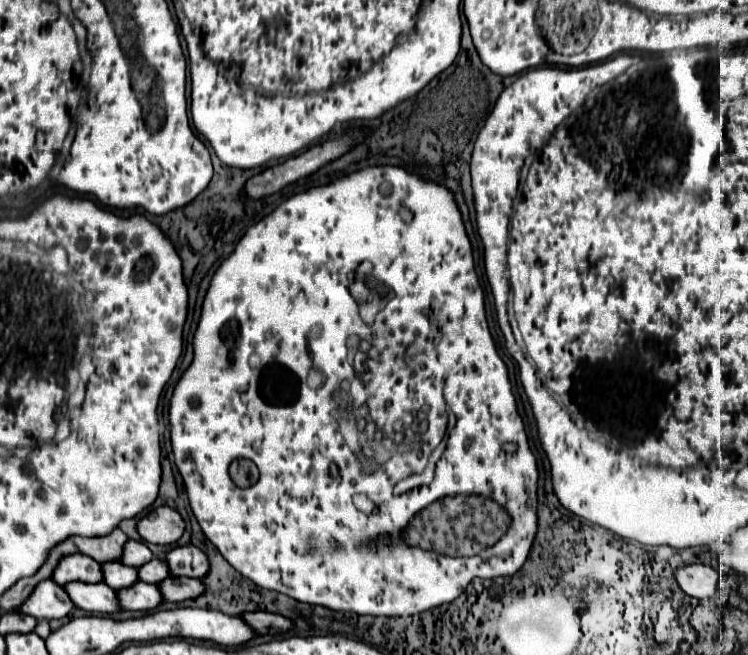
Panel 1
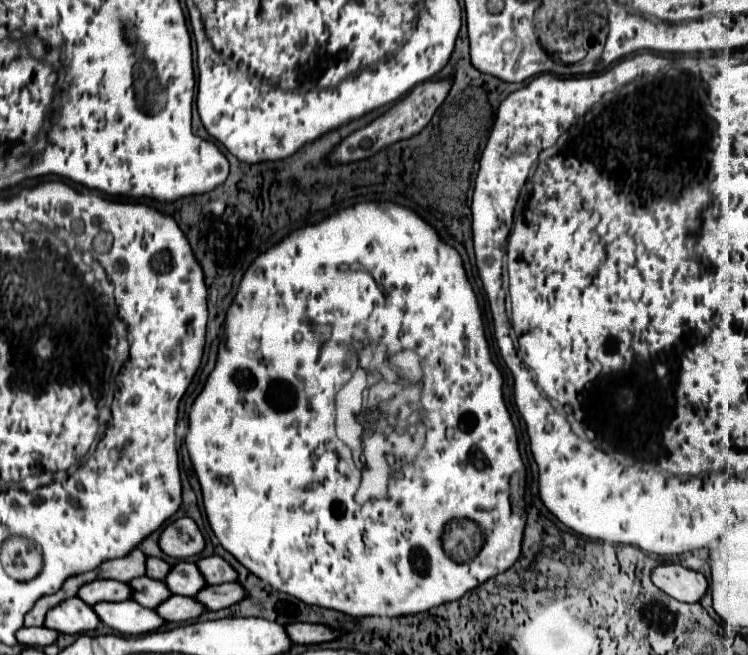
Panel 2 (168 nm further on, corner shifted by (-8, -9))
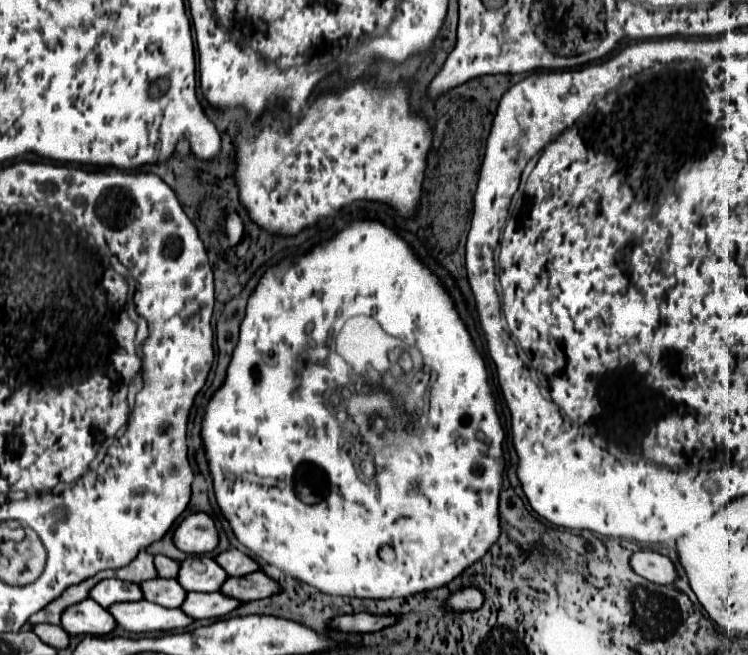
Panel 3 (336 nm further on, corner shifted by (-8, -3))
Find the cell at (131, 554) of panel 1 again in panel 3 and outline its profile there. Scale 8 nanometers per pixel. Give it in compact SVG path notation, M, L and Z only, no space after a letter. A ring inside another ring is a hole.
M155 556L155 568L161 578L177 578L179 562L167 558L167 556Z

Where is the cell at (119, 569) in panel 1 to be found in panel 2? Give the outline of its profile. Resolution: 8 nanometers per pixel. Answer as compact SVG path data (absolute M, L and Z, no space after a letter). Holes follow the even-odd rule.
M147 576L131 580L129 586L133 588L133 600L137 600L145 608L157 608L161 602L165 602L171 596L165 582Z

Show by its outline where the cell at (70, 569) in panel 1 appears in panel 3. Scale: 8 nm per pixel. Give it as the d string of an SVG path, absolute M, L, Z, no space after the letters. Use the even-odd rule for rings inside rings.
M101 580L93 590L89 592L89 598L93 598L103 608L109 608L115 602L133 602L141 600L143 592L139 584L123 582L123 580Z

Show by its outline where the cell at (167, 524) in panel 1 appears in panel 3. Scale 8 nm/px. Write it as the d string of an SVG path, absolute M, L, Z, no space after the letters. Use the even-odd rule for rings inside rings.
M189 514L173 532L173 544L185 554L211 552L217 546L217 530L213 520L203 514Z

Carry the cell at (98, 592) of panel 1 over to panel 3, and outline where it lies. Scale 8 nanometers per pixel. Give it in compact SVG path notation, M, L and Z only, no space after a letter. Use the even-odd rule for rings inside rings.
M137 600L137 602L117 602L117 606L109 608L109 614L115 618L119 626L123 626L129 632L165 632L165 630L177 630L185 628L193 622L193 618L185 616L179 608L169 610L163 606L157 606L149 600Z

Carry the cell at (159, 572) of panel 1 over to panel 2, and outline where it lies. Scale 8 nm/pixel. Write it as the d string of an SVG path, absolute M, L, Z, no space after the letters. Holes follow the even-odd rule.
M177 562L165 578L165 584L171 590L171 594L179 596L197 596L197 592L201 592L207 586L201 570L193 562Z

